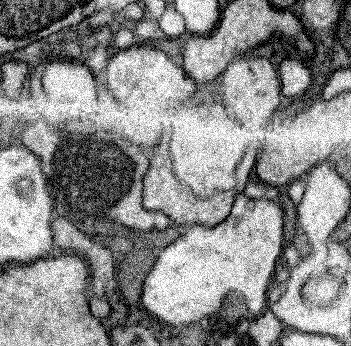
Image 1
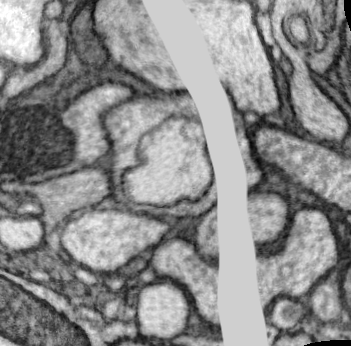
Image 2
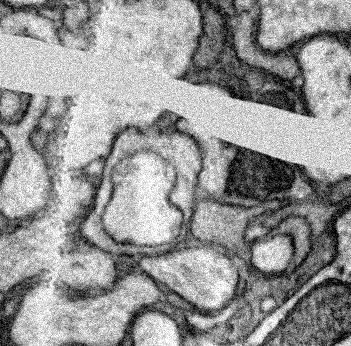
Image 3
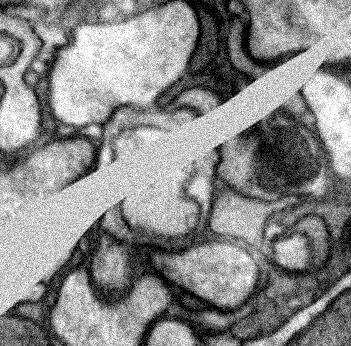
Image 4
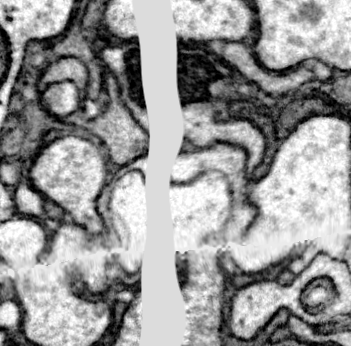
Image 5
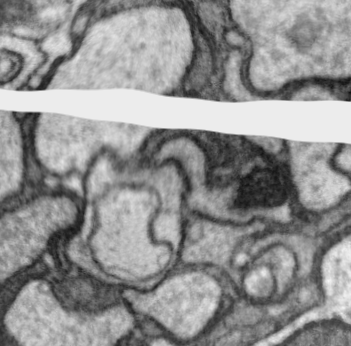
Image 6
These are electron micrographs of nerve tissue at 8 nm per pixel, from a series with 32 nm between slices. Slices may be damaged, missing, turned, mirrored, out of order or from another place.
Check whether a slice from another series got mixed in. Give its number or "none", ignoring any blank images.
none

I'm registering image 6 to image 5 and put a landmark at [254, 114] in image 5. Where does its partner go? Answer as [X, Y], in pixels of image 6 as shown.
[211, 142]

